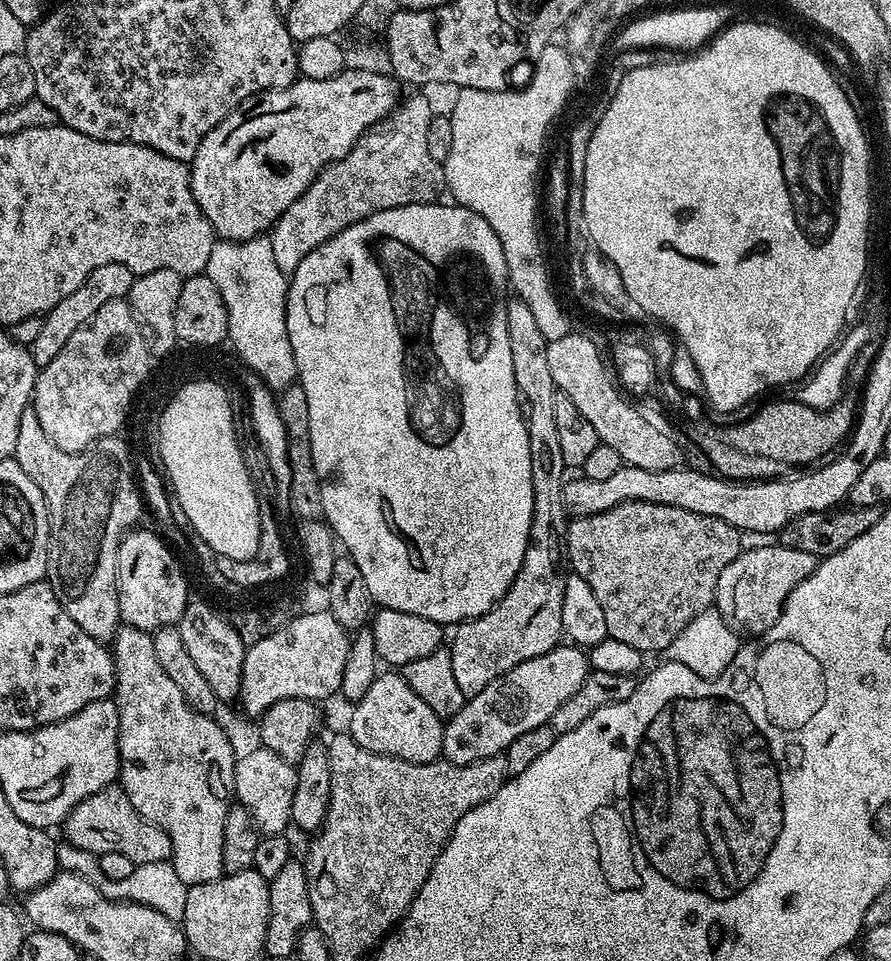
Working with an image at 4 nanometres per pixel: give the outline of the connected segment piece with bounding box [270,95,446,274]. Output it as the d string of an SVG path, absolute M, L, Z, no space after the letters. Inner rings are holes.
M407 96L399 101L396 111L385 118L383 126L377 126L364 133L363 138L350 150L350 154L346 154L346 158L325 166L318 178L314 178L306 194L302 194L302 198L298 198L298 202L294 202L294 206L285 210L272 225L270 239L274 246L274 259L278 262L278 268L285 274L291 274L298 262L302 262L302 258L310 254L310 250L322 246L322 242L334 238L334 234L346 230L346 226L370 214L407 204L431 204L441 199L440 191L443 193L446 188L444 166L441 161L430 155L428 141L434 109L424 96Z

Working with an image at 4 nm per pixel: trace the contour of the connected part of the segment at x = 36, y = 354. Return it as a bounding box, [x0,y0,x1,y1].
[30,262,136,369]

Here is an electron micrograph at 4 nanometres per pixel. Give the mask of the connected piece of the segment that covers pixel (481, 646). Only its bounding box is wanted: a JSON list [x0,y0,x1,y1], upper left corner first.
[447,298,570,698]

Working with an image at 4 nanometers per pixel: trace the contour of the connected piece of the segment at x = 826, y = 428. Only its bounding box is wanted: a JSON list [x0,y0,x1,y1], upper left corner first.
[721,398,857,466]

